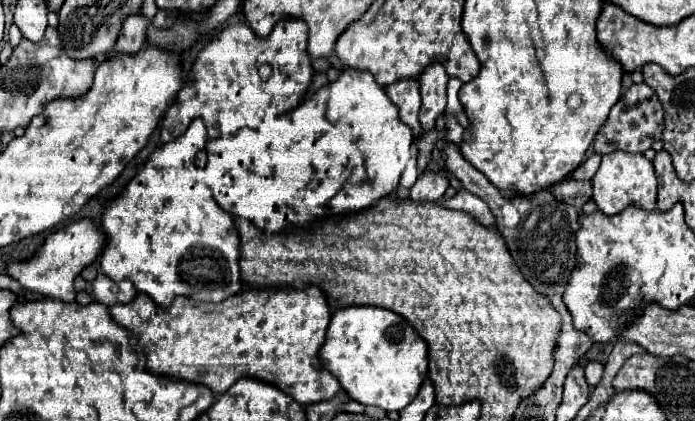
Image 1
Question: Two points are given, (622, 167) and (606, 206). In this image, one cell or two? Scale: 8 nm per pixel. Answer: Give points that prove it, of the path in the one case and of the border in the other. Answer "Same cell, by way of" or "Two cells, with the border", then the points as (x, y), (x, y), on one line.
Same cell, by way of (613, 183)

